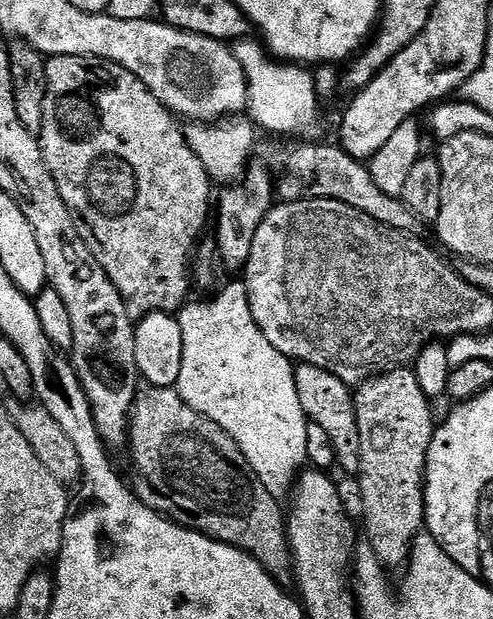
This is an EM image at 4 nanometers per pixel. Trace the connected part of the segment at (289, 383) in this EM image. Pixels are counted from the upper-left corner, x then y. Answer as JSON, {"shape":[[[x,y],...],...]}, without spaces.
{"shape":[[[245,284],[228,286],[222,297],[212,301],[202,301],[199,305],[187,303],[182,306],[177,318],[184,339],[184,359],[180,363],[180,379],[176,388],[184,403],[232,435],[244,459],[248,459],[254,476],[264,483],[264,487],[268,487],[271,495],[279,499],[289,498],[300,474],[308,465],[308,418],[300,405],[294,378],[295,366],[289,357],[276,351],[276,347],[264,339],[264,331],[260,331],[256,319],[252,319]]]}

